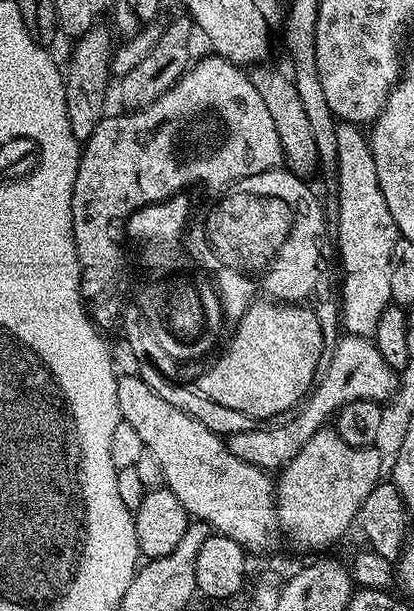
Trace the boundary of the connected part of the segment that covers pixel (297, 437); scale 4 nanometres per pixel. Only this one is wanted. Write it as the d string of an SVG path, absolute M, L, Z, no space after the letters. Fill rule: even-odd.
M343 336L333 346L330 365L321 370L316 384L301 402L297 412L286 419L291 421L270 423L267 424L270 425L267 429L255 427L248 431L236 431L225 438L226 447L232 455L236 455L236 459L242 459L252 467L281 471L288 463L292 463L292 459L296 459L296 455L300 455L300 447L304 447L304 443L308 443L308 439L312 439L312 435L316 435L316 431L322 429L338 410L343 409L348 403L353 401L386 403L398 385L398 377L396 370L388 367L388 363L384 363L371 338Z

